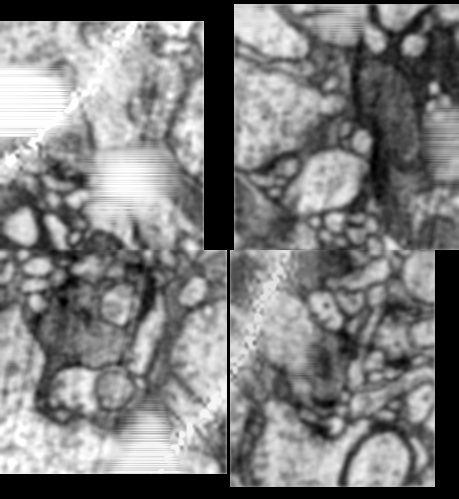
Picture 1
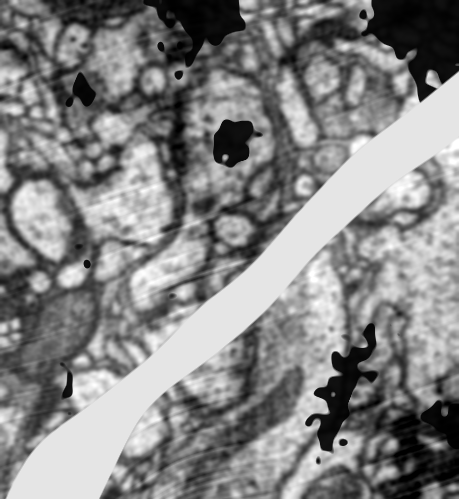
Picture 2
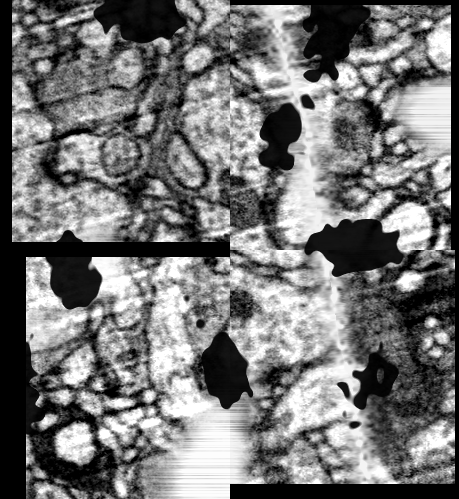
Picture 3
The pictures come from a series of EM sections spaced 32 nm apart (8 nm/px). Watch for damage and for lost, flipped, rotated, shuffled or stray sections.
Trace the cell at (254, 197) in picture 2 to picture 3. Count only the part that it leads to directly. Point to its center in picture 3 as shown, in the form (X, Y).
(183, 164)

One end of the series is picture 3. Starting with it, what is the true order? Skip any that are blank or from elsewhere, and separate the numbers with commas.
3, 1, 2

